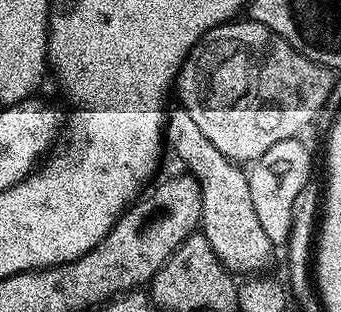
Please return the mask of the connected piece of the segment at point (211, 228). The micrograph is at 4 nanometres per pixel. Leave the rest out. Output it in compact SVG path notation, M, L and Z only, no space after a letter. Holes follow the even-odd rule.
M181 106L170 109L165 125L165 140L168 145L175 147L177 155L183 159L188 173L199 181L201 190L201 210L203 223L201 235L210 242L217 258L232 273L259 274L271 260L273 245L269 234L265 234L265 226L261 226L261 218L253 206L253 190L249 190L249 178L236 161L231 160L205 134L197 122L193 122L189 110ZM175 108L175 109L174 109Z

